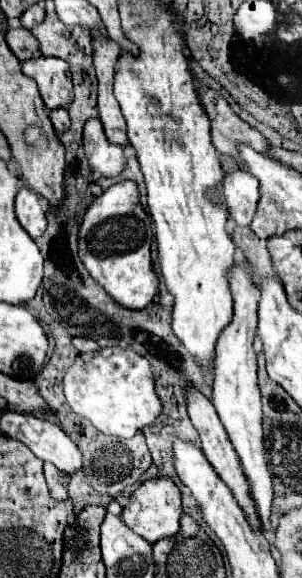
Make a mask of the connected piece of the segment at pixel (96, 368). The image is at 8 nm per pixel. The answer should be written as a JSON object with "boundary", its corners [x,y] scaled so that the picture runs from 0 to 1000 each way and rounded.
{"boundary":[[[348,600],[315,611],[255,614],[215,645],[209,676],[235,711],[348,753],[427,760],[460,742],[500,735],[533,715],[493,625],[460,618],[440,604]]]}

